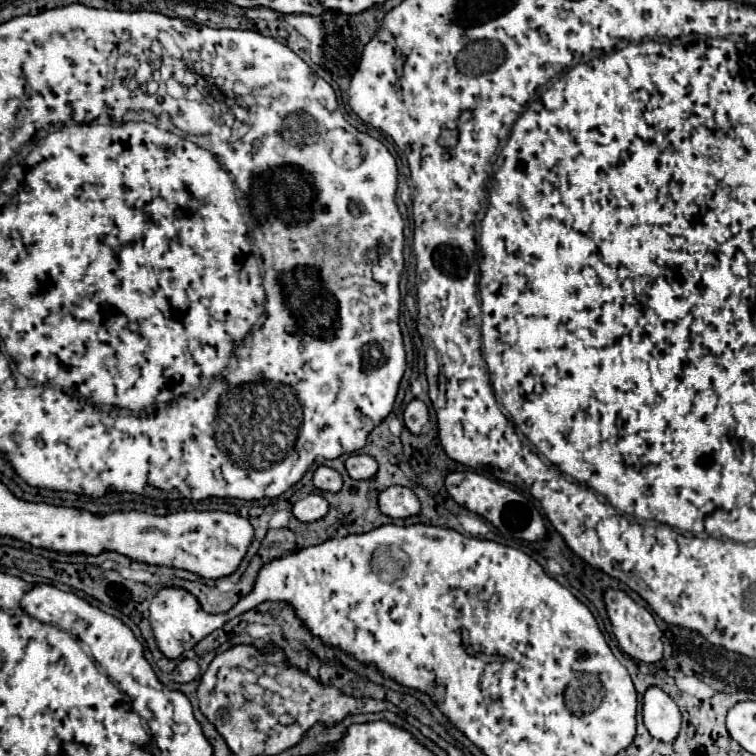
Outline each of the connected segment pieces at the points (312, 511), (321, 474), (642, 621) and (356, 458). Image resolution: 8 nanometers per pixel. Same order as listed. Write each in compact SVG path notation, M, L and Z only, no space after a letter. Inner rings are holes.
M307 495L293 505L293 515L303 523L319 521L321 517L327 515L327 511L329 511L329 503L321 495Z
M317 467L315 475L313 475L313 483L315 483L317 489L329 491L329 493L337 493L343 487L341 475L331 467Z
M607 589L605 591L605 607L609 613L609 619L613 623L613 633L621 645L621 649L631 655L637 661L643 663L655 663L661 659L663 655L663 643L661 643L661 631L655 625L653 615L643 607L637 605L625 591L615 591L615 589Z
M355 453L345 461L347 473L353 479L371 479L377 473L377 461L371 455L365 453Z

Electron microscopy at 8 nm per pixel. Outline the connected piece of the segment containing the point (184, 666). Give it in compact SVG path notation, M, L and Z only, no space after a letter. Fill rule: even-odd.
M183 659L183 661L171 671L171 677L173 677L173 681L177 681L177 683L189 683L189 681L193 681L197 675L199 675L199 665L197 665L195 659Z

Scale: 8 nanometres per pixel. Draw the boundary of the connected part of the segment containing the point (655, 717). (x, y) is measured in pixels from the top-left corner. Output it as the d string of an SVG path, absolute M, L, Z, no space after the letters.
M649 687L643 695L643 723L651 737L671 743L679 735L681 713L675 701L661 689Z

